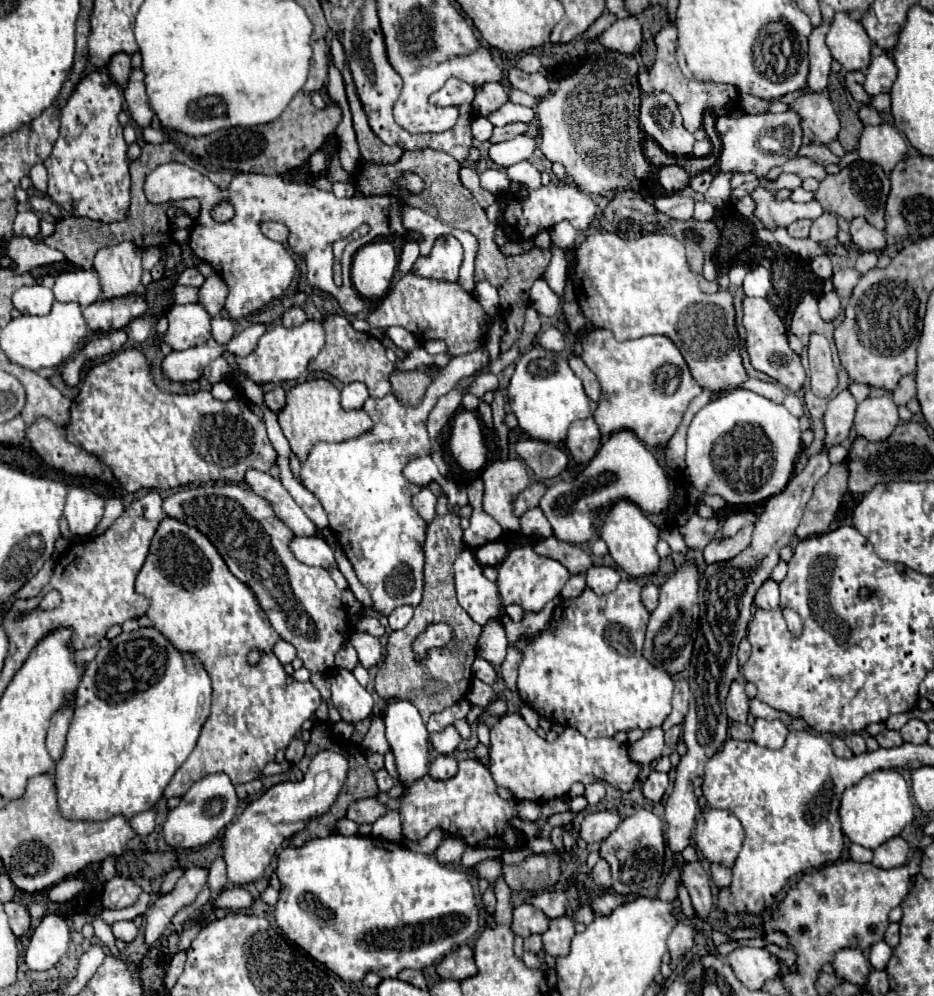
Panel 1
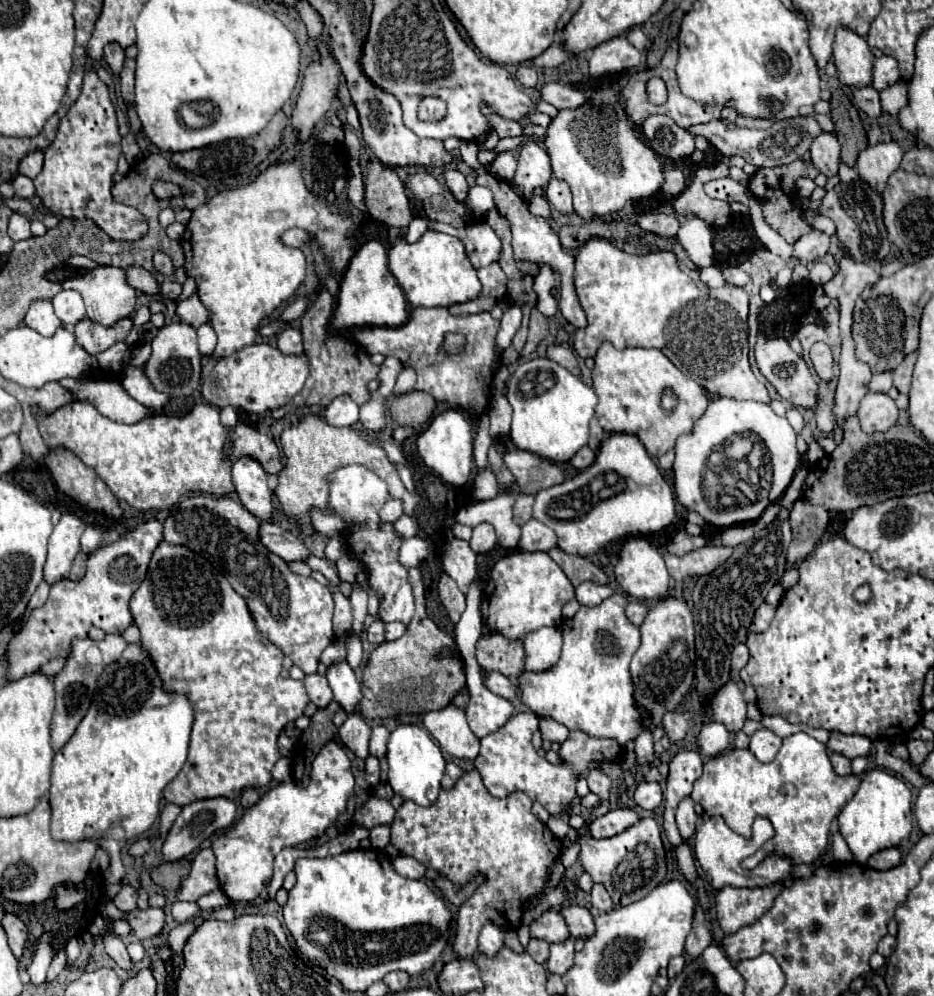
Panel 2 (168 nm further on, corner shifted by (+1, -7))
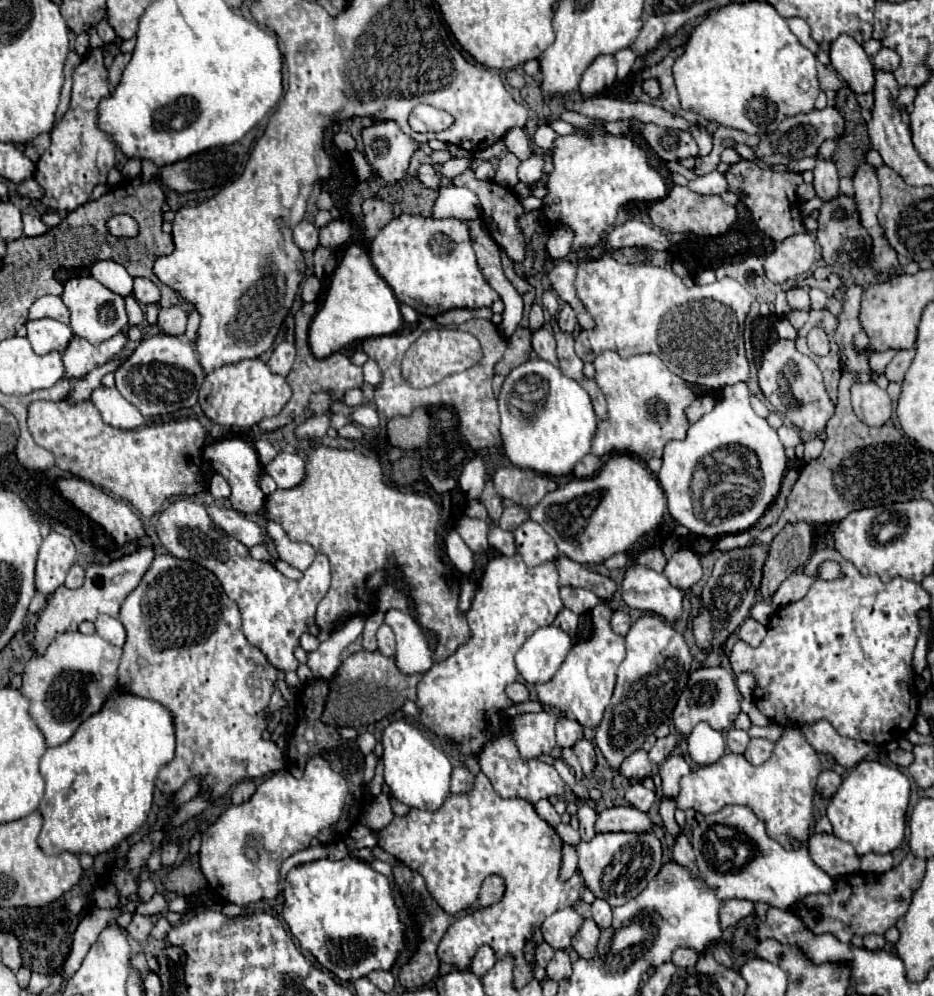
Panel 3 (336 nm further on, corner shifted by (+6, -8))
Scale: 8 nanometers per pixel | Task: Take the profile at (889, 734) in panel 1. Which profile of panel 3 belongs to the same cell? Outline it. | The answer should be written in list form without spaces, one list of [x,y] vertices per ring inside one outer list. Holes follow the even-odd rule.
[[[902,748],[890,752],[888,758],[890,758],[890,762],[896,764],[896,766],[910,766],[910,764],[914,762],[914,754],[912,754],[912,752],[906,752],[906,750],[902,750]]]

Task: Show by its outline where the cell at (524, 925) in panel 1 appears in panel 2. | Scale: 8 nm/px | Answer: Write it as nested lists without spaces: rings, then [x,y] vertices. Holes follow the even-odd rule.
[[[553,909],[553,911],[545,911],[541,917],[537,917],[531,925],[529,925],[529,933],[535,939],[543,939],[547,943],[559,943],[563,939],[569,937],[567,925],[561,919],[561,915]]]

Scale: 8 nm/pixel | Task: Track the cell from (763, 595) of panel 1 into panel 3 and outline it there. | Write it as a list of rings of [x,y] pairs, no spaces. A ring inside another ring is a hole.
[[[746,618],[744,624],[738,630],[738,638],[744,640],[746,644],[750,644],[750,646],[758,646],[764,636],[766,636],[766,626],[754,622],[752,618]]]

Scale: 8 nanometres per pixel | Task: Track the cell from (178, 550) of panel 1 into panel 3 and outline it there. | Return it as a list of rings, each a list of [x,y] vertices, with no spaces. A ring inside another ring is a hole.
[[[172,554],[156,556],[138,588],[134,588],[124,600],[118,620],[126,628],[118,684],[122,684],[126,692],[134,692],[134,696],[160,702],[174,716],[176,756],[170,764],[160,768],[156,778],[156,786],[164,796],[180,790],[186,780],[202,776],[202,790],[208,790],[214,800],[242,780],[256,780],[268,772],[284,768],[284,752],[274,746],[272,740],[262,738],[268,724],[268,720],[262,718],[262,712],[270,702],[278,670],[246,640],[240,610],[234,600],[226,596],[222,584],[212,572],[192,560],[180,560]]]

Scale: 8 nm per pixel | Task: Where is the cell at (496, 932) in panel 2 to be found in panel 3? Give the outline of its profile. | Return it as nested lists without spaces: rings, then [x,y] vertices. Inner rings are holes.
[[[482,946],[482,948],[476,952],[476,956],[474,956],[472,972],[474,972],[478,978],[482,978],[494,964],[496,964],[496,956],[494,956],[492,948],[490,948],[490,946]]]

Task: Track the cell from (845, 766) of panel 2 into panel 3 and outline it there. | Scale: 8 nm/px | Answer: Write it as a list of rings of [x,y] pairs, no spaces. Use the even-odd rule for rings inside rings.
[[[822,770],[818,776],[818,782],[816,782],[816,792],[822,798],[832,798],[840,784],[842,784],[842,778],[834,770]]]

